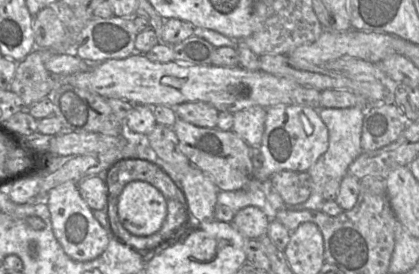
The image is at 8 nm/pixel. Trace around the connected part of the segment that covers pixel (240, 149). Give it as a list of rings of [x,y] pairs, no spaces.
[[[177,118],[173,130],[178,138],[180,150],[190,163],[204,172],[219,191],[236,191],[244,188],[253,178],[251,148],[232,130],[195,126]]]

